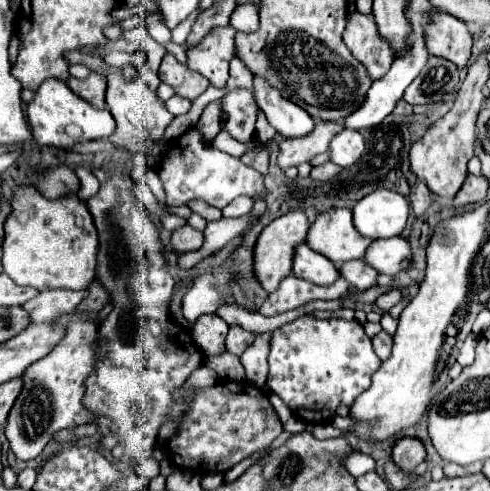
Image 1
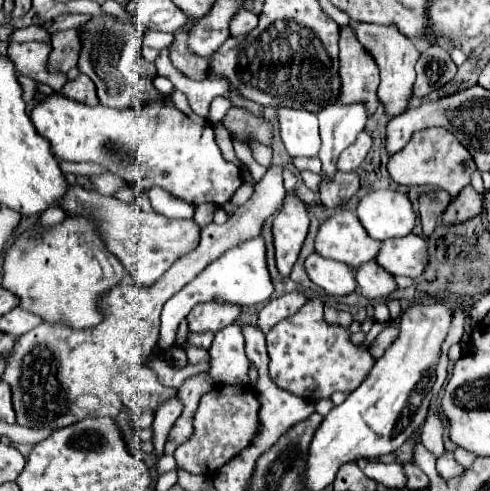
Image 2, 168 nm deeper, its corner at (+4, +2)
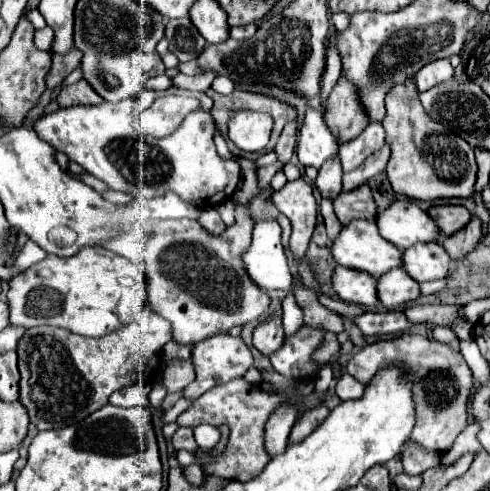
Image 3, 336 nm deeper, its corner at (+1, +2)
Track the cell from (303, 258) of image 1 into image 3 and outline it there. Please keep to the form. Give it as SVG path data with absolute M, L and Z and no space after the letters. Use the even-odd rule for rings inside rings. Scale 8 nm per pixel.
M336 266L332 272L332 288L344 302L360 304L366 308L378 306L376 280L360 270L348 270L344 266Z

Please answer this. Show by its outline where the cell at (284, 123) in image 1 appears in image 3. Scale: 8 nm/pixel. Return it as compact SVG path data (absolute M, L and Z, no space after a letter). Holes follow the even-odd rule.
M308 108L304 122L298 130L298 142L296 142L296 154L300 164L320 168L324 160L336 154L338 146L334 142L336 140L324 122L322 110Z

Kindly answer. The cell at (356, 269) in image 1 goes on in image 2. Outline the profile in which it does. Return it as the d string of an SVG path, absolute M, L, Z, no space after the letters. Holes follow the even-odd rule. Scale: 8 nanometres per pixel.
M367 262L365 266L361 266L361 270L357 270L357 284L359 284L359 294L363 294L369 300L387 298L397 290L395 276L391 276L375 262Z

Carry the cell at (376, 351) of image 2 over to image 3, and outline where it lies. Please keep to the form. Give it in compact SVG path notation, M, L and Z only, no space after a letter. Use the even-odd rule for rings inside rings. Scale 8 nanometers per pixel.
M402 334L392 340L378 340L358 350L348 360L346 372L358 382L366 384L380 366L386 366L396 358L404 358L410 362L410 366L416 366L416 370L420 370L420 378L416 378L416 426L410 434L410 440L420 442L430 450L448 450L448 446L452 446L456 436L468 424L468 398L474 386L468 364L464 362L462 354L452 350L448 344L440 344L436 340L430 342L430 338L416 334Z

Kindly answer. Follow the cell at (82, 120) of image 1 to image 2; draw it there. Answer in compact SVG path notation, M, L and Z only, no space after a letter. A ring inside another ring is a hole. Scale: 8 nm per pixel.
M179 90L161 96L161 102L153 102L153 106L141 106L141 110L113 110L101 104L91 108L53 94L33 108L31 122L51 142L57 160L99 164L137 190L161 186L197 206L203 202L225 204L241 186L241 170L221 156L211 124L191 110L187 96Z

